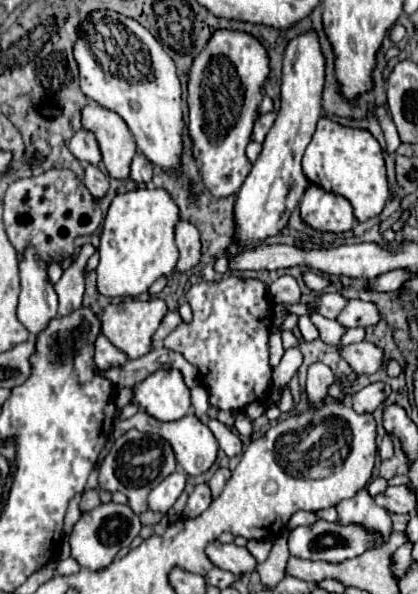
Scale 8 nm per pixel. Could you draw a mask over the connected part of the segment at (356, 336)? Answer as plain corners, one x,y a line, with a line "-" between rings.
347,328
345,336
341,338
341,344
355,344
355,342
361,342
365,336
365,330
363,328

